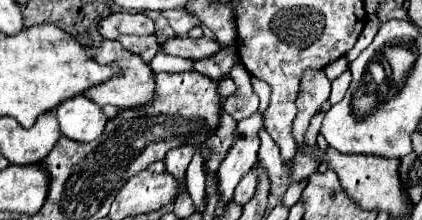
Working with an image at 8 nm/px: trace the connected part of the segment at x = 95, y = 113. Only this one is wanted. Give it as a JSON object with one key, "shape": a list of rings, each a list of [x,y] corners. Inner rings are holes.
{"shape":[[[83,94],[63,100],[55,108],[55,116],[61,134],[77,142],[95,140],[97,136],[101,136],[107,124],[107,118],[101,112],[101,108],[93,104],[89,98],[85,98]]]}

